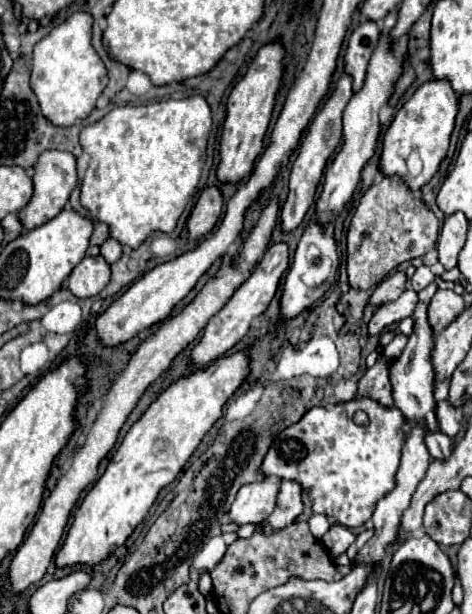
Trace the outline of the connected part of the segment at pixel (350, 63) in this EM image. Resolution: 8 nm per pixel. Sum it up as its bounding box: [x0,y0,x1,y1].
[343,21,379,93]

